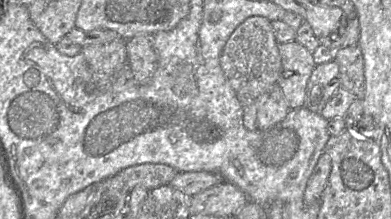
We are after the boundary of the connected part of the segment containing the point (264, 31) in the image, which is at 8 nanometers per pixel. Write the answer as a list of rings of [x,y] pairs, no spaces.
[[[250,16],[230,35],[220,55],[223,73],[243,106],[253,104],[271,91],[281,75],[281,57],[271,22],[264,16]]]

